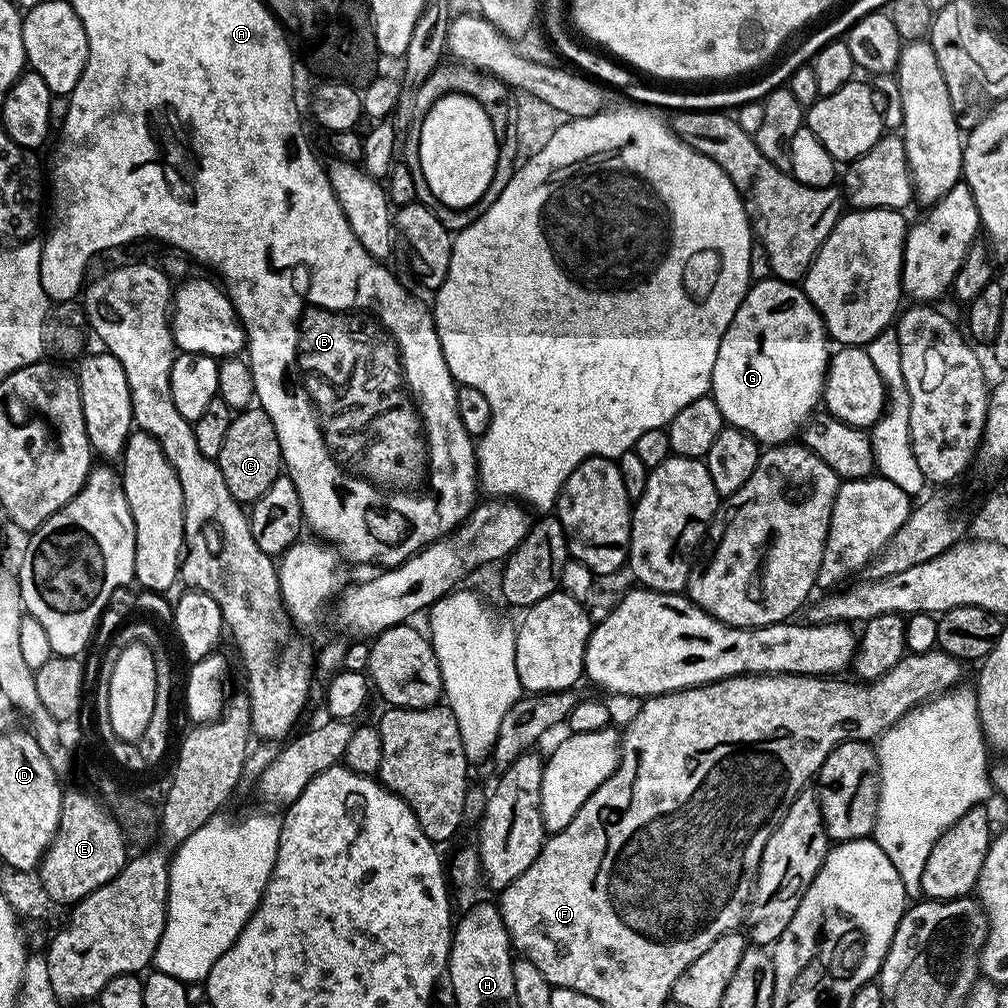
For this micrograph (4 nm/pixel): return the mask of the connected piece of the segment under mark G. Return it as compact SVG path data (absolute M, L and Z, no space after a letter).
M775 278L755 281L745 294L742 306L738 306L738 314L734 314L734 322L730 322L730 326L722 338L722 346L718 346L718 358L714 358L714 374L712 375L710 395L716 401L718 410L722 410L725 421L733 428L740 428L742 431L748 432L761 445L775 446L789 443L795 437L792 435L795 432L797 435L808 423L813 415L812 407L821 403L824 395L824 378L828 375L830 359L828 344L830 345L830 337L828 331L824 329L824 319L820 317L818 310L810 302L810 298L804 292L803 287L787 280L777 280Z

